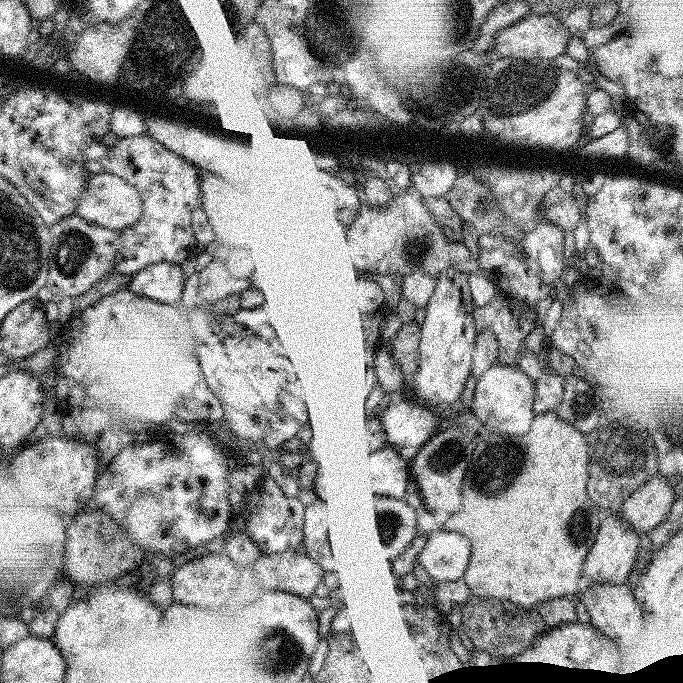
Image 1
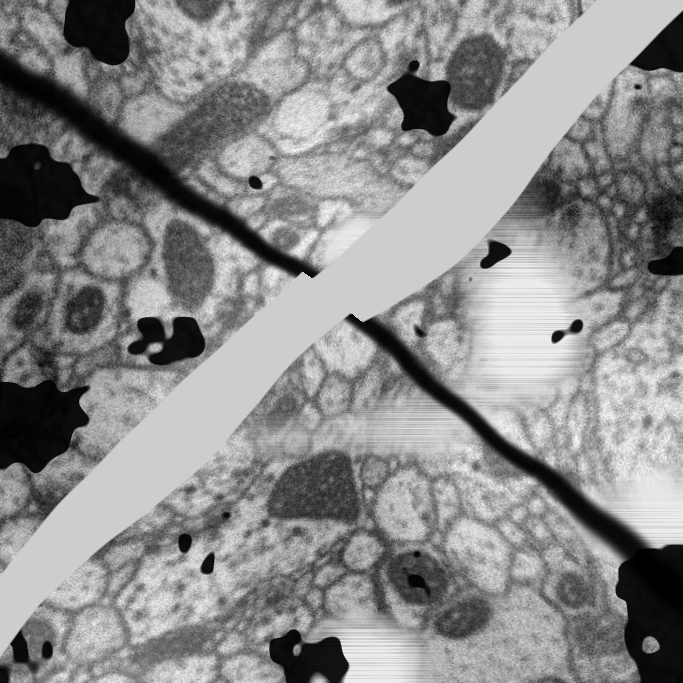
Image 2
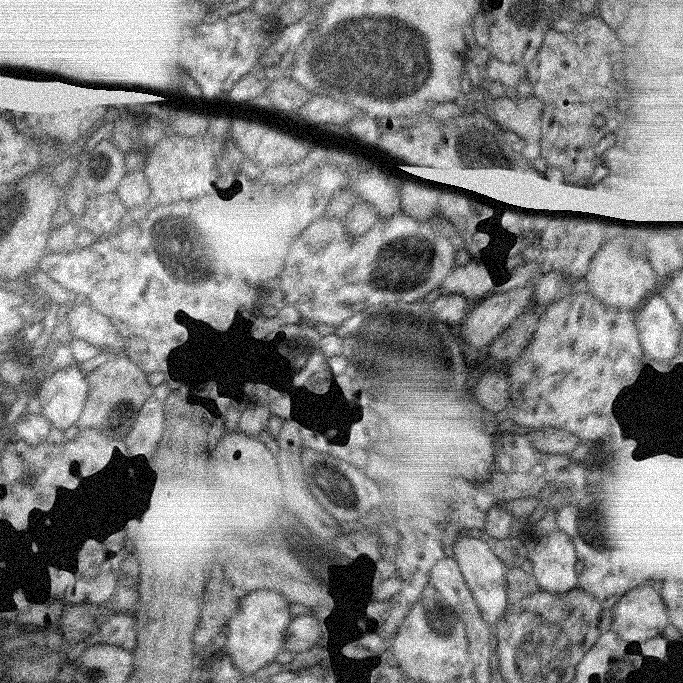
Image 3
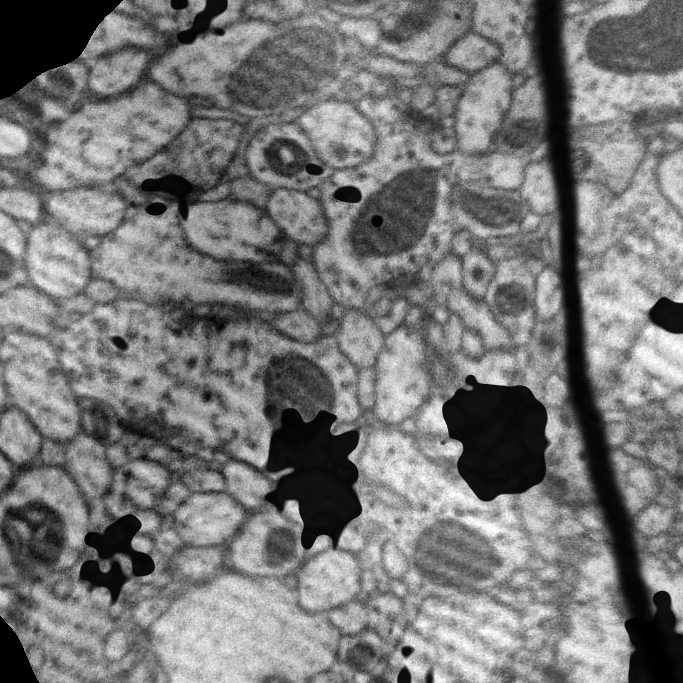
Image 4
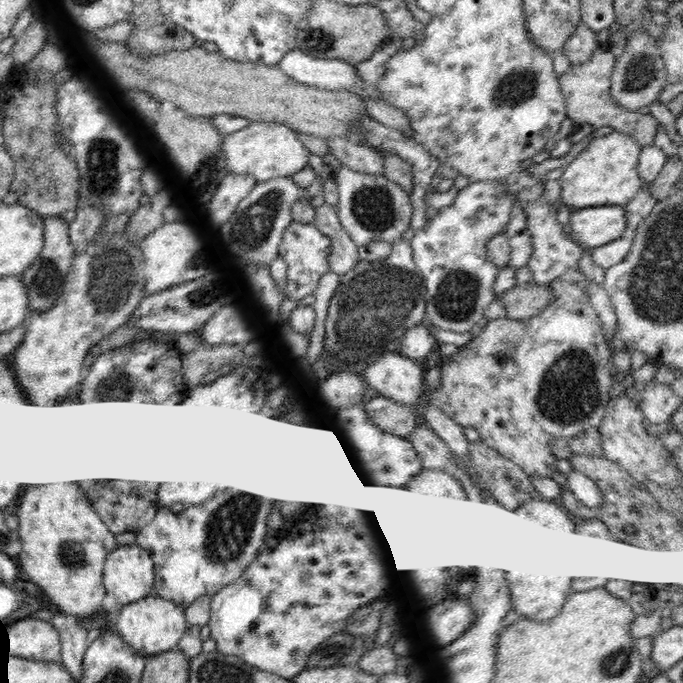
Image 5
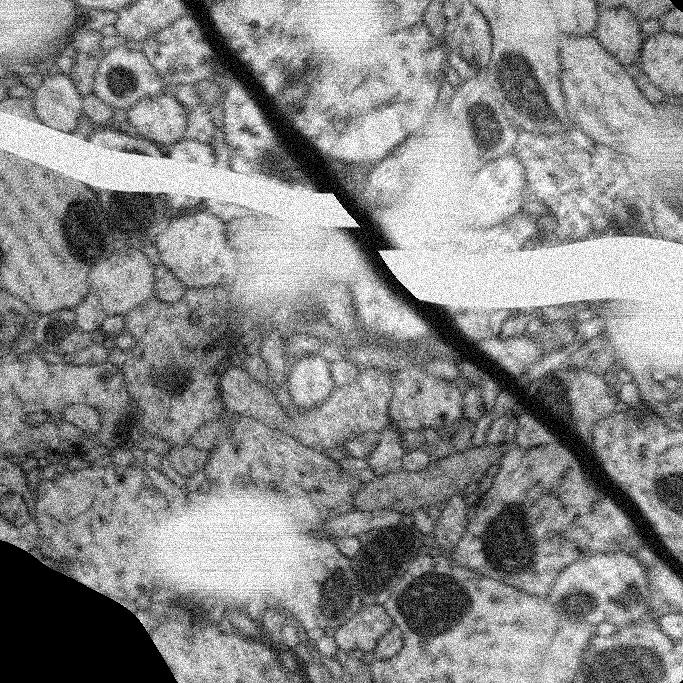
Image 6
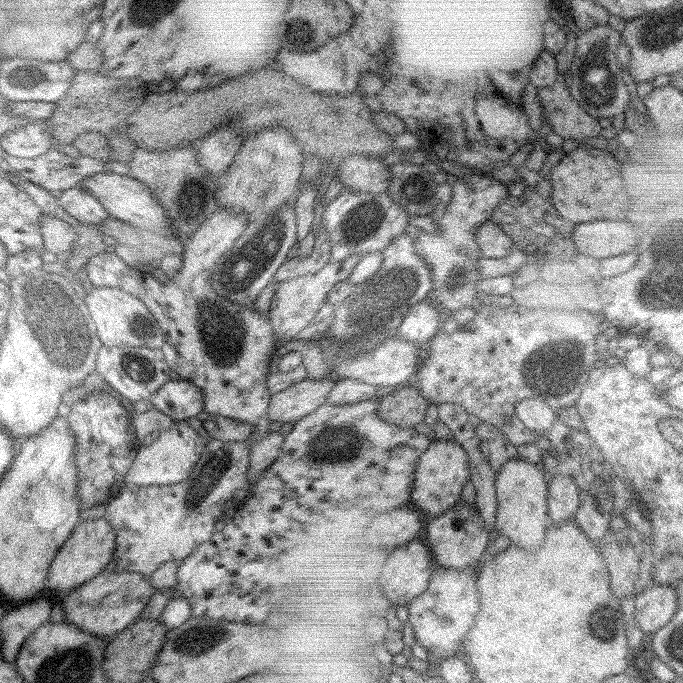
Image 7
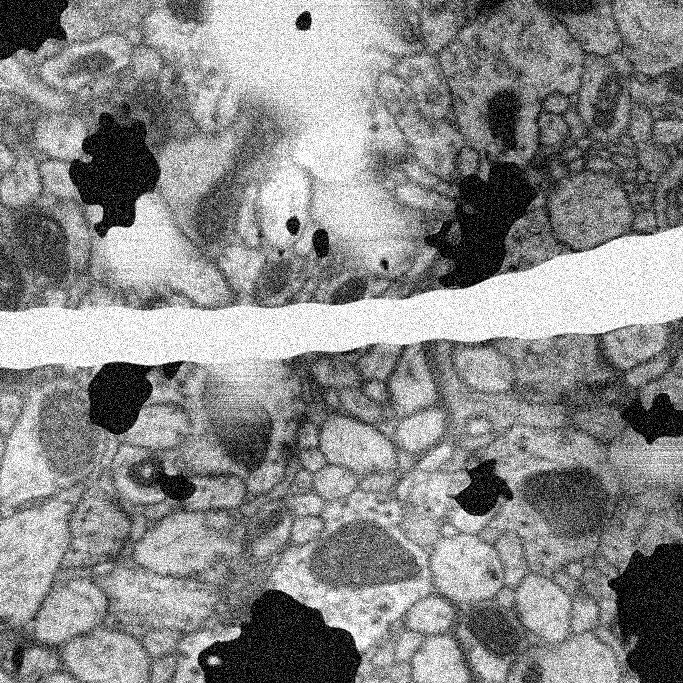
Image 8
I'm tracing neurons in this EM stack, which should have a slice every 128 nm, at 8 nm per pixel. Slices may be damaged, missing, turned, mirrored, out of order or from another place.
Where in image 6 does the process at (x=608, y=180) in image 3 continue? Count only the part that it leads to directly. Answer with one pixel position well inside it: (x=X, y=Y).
(x=123, y=280)

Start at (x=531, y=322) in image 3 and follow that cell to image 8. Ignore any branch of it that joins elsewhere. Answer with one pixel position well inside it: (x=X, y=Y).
(x=423, y=531)

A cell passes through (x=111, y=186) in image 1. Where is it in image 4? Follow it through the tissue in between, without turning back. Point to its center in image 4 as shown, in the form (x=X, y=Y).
(x=342, y=138)

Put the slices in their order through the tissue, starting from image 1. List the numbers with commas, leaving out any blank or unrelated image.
1, 6, 2, 8, 4, 7, 5, 3

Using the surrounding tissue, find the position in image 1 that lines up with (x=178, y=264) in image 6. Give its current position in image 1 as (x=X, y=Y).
(x=455, y=375)

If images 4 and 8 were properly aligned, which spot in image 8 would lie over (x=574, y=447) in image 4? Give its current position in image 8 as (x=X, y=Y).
(x=519, y=353)

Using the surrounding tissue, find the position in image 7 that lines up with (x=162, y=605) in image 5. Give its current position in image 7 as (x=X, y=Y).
(x=114, y=588)

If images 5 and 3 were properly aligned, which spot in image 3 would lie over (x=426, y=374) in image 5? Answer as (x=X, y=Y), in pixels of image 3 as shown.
(x=480, y=292)

